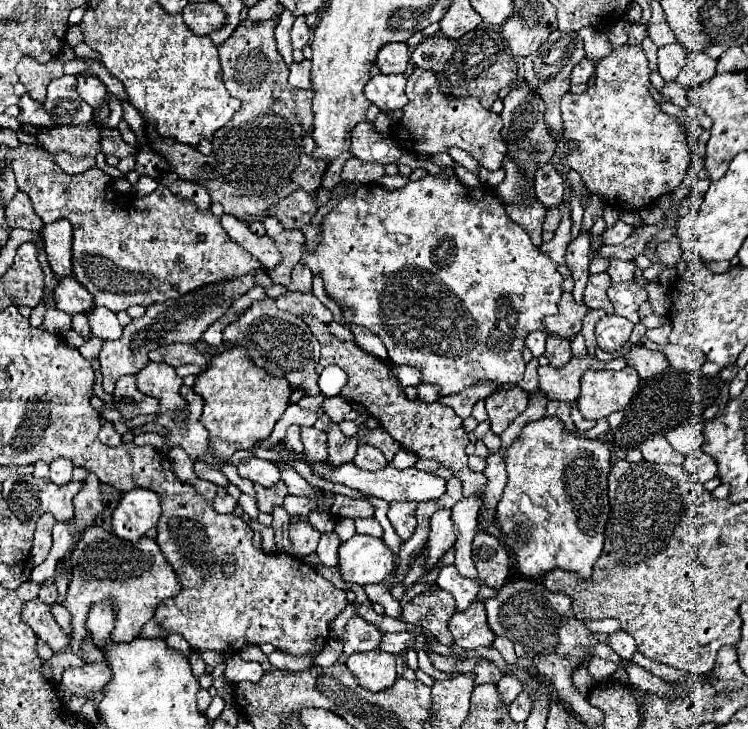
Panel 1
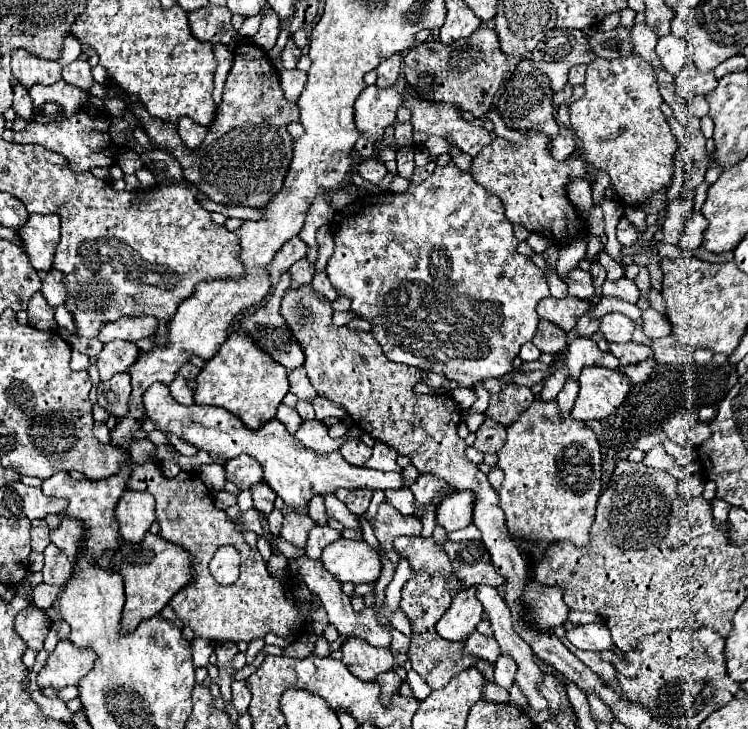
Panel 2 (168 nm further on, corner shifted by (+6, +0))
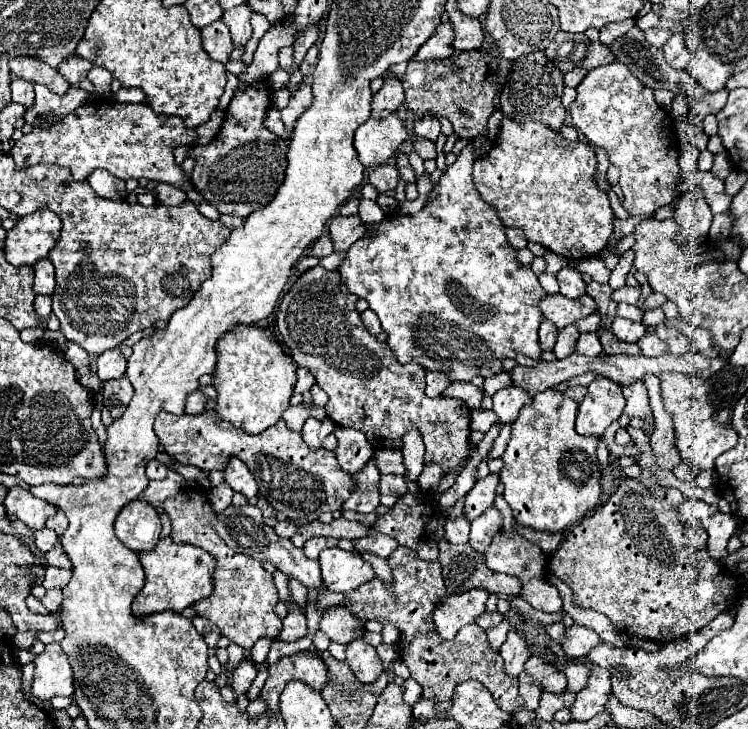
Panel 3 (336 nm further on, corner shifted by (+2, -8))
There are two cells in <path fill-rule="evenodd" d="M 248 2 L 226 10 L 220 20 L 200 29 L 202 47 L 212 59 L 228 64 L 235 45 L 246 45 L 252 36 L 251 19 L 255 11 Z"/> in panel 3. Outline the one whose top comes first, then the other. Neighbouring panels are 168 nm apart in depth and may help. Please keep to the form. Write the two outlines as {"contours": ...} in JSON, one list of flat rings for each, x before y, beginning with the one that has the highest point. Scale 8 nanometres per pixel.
{"contours":[[[247,1,242,2,239,6,226,10,221,18,227,29,230,29,234,45,246,45,252,36,251,19,255,11,250,7]],[[222,19,215,20,209,26,200,29,202,47,212,59,228,64,228,56,230,56,234,48,234,42,231,38,230,29]]]}

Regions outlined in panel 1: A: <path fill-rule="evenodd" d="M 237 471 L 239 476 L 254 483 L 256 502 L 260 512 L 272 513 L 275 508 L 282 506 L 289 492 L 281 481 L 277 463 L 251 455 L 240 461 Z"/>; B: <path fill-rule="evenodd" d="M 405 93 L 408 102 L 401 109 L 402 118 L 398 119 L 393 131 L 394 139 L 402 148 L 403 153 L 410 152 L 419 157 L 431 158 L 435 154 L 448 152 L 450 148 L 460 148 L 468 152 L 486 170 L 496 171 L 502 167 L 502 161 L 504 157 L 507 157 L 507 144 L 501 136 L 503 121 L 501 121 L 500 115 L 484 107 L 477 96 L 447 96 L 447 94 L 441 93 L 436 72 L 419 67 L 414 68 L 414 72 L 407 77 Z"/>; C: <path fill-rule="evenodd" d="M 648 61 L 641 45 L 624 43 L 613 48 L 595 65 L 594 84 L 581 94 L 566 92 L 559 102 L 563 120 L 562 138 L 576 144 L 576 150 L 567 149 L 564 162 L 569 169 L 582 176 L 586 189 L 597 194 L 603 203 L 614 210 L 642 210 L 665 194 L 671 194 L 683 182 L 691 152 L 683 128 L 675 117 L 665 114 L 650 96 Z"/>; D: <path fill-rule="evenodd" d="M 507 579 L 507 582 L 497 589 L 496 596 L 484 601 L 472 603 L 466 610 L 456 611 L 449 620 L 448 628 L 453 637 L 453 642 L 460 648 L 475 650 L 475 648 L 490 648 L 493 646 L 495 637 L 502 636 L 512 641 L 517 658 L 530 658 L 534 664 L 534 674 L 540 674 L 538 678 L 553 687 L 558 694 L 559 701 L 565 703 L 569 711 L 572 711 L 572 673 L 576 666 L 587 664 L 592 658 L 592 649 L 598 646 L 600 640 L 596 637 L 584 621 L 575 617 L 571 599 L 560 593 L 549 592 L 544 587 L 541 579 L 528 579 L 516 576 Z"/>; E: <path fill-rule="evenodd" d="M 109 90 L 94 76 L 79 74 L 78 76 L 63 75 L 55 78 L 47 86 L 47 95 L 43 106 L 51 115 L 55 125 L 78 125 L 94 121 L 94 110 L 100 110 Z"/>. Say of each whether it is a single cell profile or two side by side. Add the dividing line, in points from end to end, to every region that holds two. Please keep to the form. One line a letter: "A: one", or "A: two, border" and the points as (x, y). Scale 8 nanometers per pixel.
A: two, border (280, 481), (272, 487), (254, 484)
B: one
C: one
D: two, border (483, 601), (487, 625), (495, 636)
E: two, border (77, 76), (77, 93), (94, 109)

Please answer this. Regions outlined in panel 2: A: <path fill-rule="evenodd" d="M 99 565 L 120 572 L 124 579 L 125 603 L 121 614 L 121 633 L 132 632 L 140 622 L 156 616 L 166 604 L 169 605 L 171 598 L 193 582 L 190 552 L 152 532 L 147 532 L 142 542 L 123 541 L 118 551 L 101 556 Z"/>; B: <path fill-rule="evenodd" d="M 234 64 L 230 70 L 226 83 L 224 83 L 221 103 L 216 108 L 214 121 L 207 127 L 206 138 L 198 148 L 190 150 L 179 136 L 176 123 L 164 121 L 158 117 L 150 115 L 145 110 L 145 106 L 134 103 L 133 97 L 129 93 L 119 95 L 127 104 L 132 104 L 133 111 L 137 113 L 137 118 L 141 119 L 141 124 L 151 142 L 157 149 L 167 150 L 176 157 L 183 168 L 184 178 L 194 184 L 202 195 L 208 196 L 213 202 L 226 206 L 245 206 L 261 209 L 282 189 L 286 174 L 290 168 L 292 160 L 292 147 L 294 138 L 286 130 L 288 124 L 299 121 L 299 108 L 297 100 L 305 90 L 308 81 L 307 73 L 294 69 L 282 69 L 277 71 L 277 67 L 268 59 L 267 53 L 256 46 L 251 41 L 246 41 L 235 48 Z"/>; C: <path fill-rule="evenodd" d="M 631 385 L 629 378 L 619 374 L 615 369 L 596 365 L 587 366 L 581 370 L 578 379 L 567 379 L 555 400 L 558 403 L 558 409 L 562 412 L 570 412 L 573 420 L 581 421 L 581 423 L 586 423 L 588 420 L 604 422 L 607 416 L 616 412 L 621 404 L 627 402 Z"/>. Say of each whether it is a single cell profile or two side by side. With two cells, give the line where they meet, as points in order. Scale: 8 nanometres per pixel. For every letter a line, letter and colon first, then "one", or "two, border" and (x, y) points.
A: one
B: two, border (278, 72), (282, 93), (290, 101), (296, 103)
C: two, border (577, 379), (579, 387), (571, 411)

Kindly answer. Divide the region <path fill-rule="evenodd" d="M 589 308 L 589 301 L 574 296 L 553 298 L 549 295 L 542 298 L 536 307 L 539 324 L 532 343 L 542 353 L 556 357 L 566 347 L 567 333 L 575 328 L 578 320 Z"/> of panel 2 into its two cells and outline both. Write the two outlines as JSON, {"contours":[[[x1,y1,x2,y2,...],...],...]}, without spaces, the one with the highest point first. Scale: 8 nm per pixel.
{"contours":[[[549,295,537,303,536,310,539,319,549,320,568,333,572,328,575,328,578,320,585,312,588,312,589,308,589,301,574,296,553,298]],[[539,319,536,335,532,343,539,348,542,353,557,354,562,352,566,347,567,333,561,330,556,324,549,322,549,320]]]}

